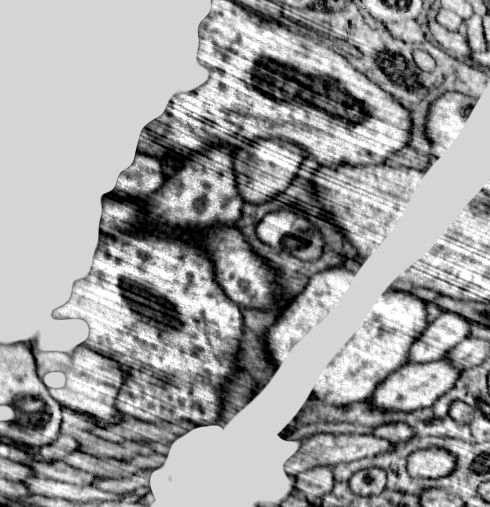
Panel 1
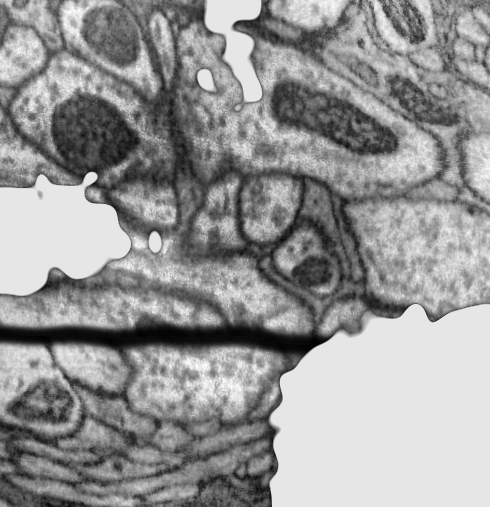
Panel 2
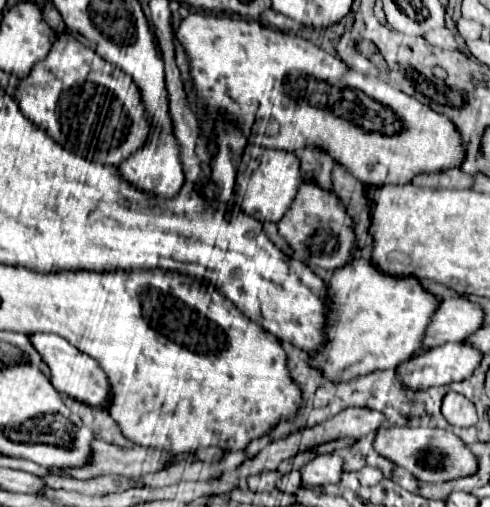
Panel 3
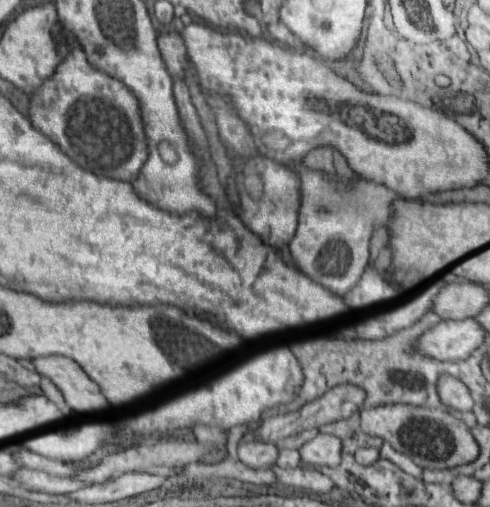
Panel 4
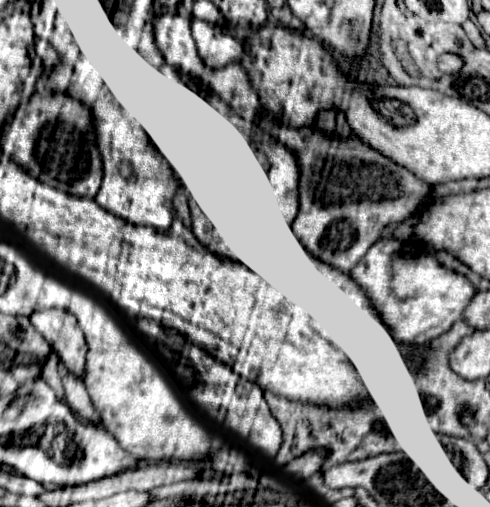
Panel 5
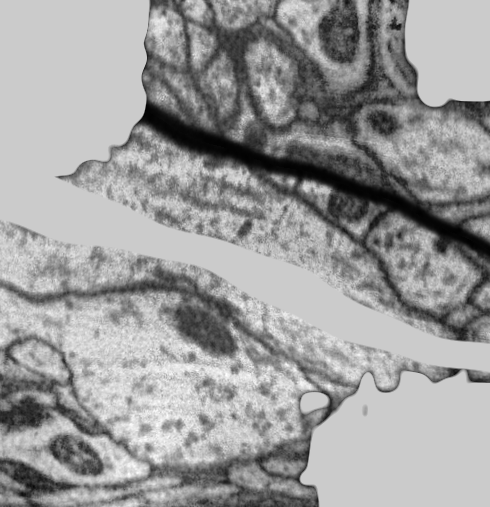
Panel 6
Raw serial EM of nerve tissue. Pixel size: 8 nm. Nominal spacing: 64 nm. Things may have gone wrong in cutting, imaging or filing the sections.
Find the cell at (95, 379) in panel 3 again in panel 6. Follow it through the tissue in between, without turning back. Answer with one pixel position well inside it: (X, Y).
(38, 357)

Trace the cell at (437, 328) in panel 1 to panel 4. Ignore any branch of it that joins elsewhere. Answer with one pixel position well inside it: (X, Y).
(459, 301)

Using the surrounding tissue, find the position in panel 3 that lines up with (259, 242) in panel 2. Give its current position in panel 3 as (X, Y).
(261, 213)

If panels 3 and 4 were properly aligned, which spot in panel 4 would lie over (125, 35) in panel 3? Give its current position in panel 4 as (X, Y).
(129, 44)

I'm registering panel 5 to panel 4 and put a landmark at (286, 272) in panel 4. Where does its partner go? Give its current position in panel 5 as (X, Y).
(244, 279)

